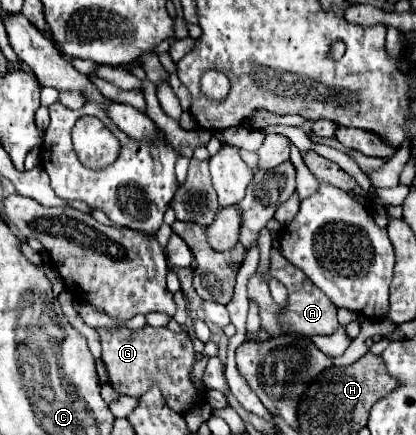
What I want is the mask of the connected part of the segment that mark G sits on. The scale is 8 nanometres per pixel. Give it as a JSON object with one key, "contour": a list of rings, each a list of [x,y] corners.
{"contour":[[[143,326],[139,330],[99,330],[103,346],[103,362],[109,370],[109,382],[119,394],[141,396],[151,386],[157,386],[163,392],[169,408],[175,412],[187,412],[193,406],[205,402],[205,396],[193,386],[189,370],[195,362],[193,344],[187,334],[171,332],[167,328]]]}

